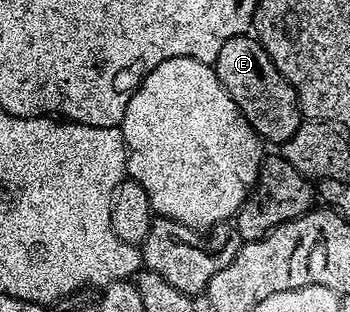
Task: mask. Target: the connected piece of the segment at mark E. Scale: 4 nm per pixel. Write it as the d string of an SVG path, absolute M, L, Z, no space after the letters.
M254 36L226 40L214 65L218 80L222 80L222 88L230 92L242 116L246 116L246 120L265 143L281 144L293 138L302 123L300 102L296 99L294 88L278 72L274 60L270 60L260 41Z

